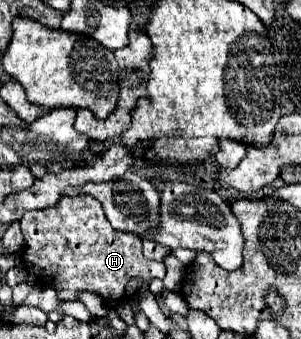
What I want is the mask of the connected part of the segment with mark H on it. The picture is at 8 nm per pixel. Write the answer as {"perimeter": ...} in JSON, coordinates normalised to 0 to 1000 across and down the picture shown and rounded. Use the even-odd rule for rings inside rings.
{"perimeter":[[[216,575],[176,611],[90,622],[63,658],[83,699],[70,752],[90,799],[163,835],[196,882],[249,882],[262,858],[309,858],[375,900],[415,876],[415,841],[435,817],[475,829],[548,817],[542,770],[482,764],[455,693],[382,681],[309,575]]]}

